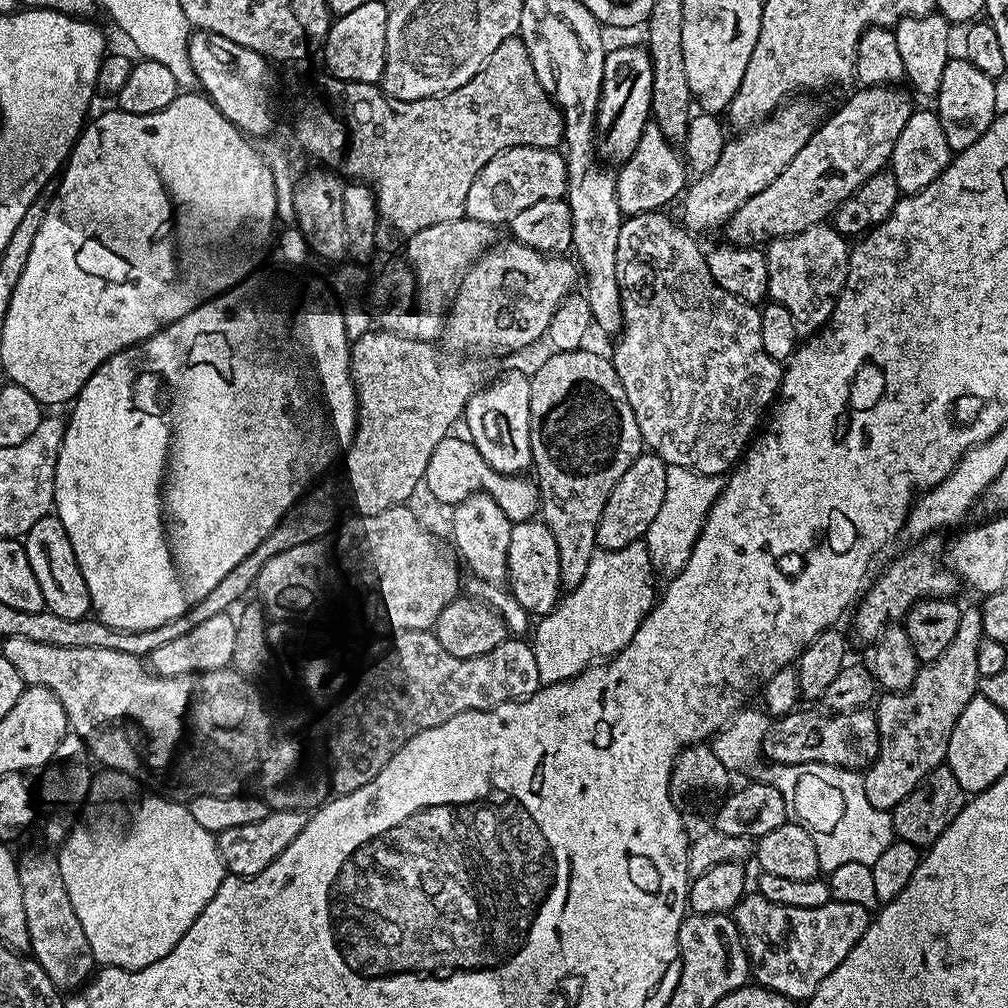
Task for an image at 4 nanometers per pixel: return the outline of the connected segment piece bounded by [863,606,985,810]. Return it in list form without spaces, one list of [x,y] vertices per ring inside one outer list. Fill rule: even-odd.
[[[965,607],[958,618],[958,631],[954,634],[950,646],[946,646],[946,650],[942,650],[938,658],[921,663],[914,678],[914,686],[910,686],[910,690],[905,692],[894,692],[879,697],[880,705],[876,704],[874,711],[880,731],[880,749],[876,761],[863,773],[864,789],[866,798],[870,798],[870,806],[885,810],[895,808],[898,802],[902,802],[902,798],[906,798],[906,794],[910,794],[910,790],[914,790],[914,786],[918,786],[918,782],[922,782],[922,778],[926,778],[926,774],[930,774],[930,770],[945,763],[950,734],[958,722],[958,714],[966,710],[966,702],[970,702],[970,698],[978,692],[978,642],[983,640],[982,614],[979,607]]]

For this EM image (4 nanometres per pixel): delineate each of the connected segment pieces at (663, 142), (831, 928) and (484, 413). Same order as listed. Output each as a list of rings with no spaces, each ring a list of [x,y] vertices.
[[[649,122],[642,130],[642,138],[638,138],[638,146],[634,146],[634,154],[630,154],[630,158],[623,161],[616,172],[620,211],[625,217],[630,217],[667,209],[667,204],[683,193],[689,180],[685,157],[678,151],[677,145],[668,140],[654,122]]]
[[[745,894],[734,909],[736,929],[744,940],[744,948],[748,951],[750,976],[759,987],[769,988],[786,998],[797,1002],[807,1002],[818,990],[818,986],[854,950],[854,946],[866,934],[870,923],[869,909],[854,906],[854,902],[838,902],[832,900],[826,906],[813,908],[795,908],[794,906],[778,906],[778,902],[770,902],[758,894]]]
[[[504,372],[496,381],[485,383],[470,398],[464,408],[463,427],[468,427],[467,439],[482,454],[482,458],[502,475],[519,476],[533,467],[530,450],[530,379],[520,372]]]

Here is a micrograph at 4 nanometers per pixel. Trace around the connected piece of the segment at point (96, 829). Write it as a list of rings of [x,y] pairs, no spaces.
[[[100,770],[98,773],[97,771],[91,777],[91,788],[88,791],[83,810],[84,824],[88,828],[74,829],[73,827],[67,833],[58,848],[60,849],[58,861],[66,892],[69,894],[71,905],[74,906],[78,921],[82,924],[83,933],[86,934],[87,941],[90,942],[95,963],[100,966],[129,970],[150,966],[154,962],[166,958],[166,954],[170,954],[170,950],[174,950],[178,946],[182,934],[186,934],[186,930],[190,930],[190,926],[194,926],[194,918],[198,918],[198,914],[202,914],[202,910],[206,908],[206,902],[210,902],[210,898],[214,898],[218,886],[222,886],[226,869],[224,860],[219,856],[219,850],[216,848],[217,837],[202,826],[198,826],[198,822],[194,822],[194,814],[190,814],[187,803],[177,802],[163,794],[157,794],[124,772]]]

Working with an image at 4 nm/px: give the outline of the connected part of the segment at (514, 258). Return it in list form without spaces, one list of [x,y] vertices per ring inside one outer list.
[[[507,243],[493,244],[468,267],[467,274],[462,278],[460,289],[452,299],[452,307],[448,309],[442,333],[443,347],[449,353],[508,352],[511,348],[528,348],[535,340],[543,336],[545,339],[549,335],[550,318],[554,310],[558,310],[567,296],[573,295],[575,288],[572,287],[578,284],[578,268],[571,259],[568,261],[564,256],[544,256],[538,250],[530,250],[530,246]]]

